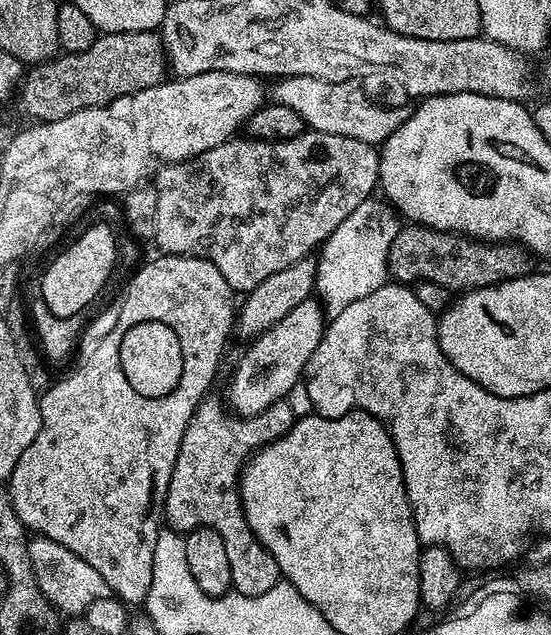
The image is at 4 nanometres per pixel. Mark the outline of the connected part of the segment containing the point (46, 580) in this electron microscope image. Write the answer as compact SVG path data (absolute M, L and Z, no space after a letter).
M41 536L31 537L28 541L28 556L32 560L32 572L36 576L36 584L47 602L54 607L55 611L66 613L66 616L85 615L96 600L109 597L110 585L92 564L80 560L76 552L68 552L64 544L56 544L52 540Z

